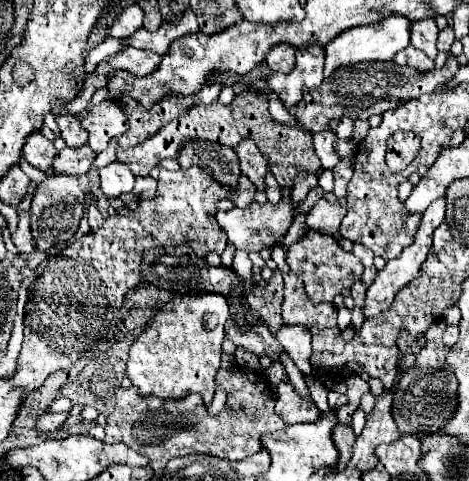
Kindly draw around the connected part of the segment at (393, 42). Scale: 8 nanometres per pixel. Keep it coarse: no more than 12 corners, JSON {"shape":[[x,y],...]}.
{"shape":[[388,16],[324,46],[324,80],[338,66],[391,61],[410,20]]}

